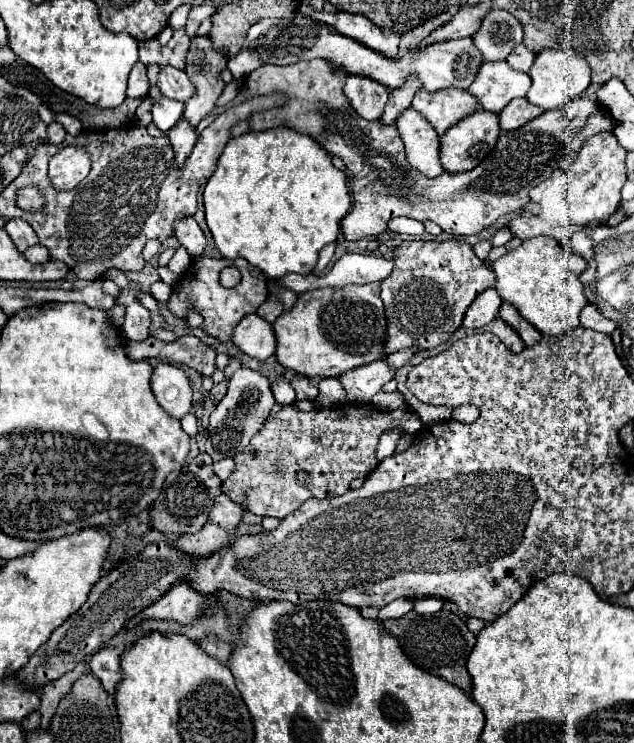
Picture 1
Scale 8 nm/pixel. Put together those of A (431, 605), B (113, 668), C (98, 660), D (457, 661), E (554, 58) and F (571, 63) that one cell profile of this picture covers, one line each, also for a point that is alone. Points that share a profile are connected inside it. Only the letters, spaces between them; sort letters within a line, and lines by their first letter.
A
B C
D
E F

